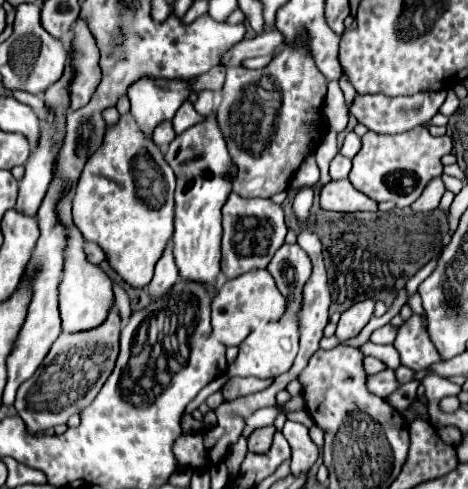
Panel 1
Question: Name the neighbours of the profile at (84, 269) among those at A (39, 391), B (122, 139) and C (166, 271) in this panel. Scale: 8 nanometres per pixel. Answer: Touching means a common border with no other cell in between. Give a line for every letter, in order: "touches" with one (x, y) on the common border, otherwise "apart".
A: touches (89, 330)
B: touches (72, 221)
C: apart

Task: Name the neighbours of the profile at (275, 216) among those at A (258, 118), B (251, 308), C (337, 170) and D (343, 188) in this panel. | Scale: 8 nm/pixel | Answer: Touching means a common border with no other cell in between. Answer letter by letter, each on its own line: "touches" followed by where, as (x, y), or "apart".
A: touches (249, 197)
B: touches (245, 272)
C: apart
D: apart

